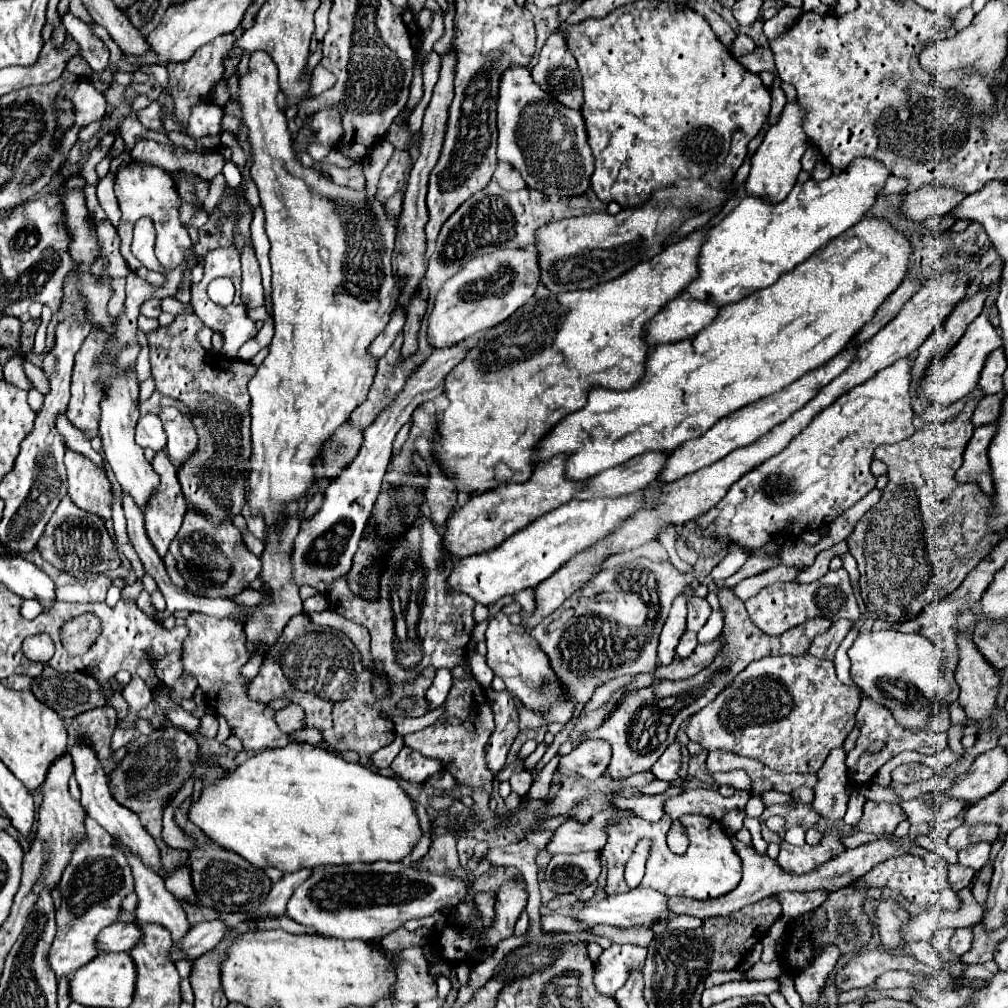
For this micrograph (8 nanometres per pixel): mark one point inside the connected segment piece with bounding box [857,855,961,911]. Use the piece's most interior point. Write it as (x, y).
(925, 886)

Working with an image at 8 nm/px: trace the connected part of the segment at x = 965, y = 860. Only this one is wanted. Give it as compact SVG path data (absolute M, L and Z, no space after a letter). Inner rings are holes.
M989 843L969 845L969 847L965 847L965 849L961 849L961 851L957 853L959 863L965 865L965 867L971 867L971 869L975 869L975 871L979 871L979 869L987 863L987 859L989 859L989 849L991 849Z

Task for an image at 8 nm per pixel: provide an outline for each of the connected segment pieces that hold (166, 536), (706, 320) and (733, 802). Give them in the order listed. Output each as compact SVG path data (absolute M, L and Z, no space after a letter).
M165 449L155 455L151 465L159 473L161 485L155 503L145 511L145 529L159 557L165 557L169 543L177 535L187 513L187 501L177 479L177 467L171 463Z
M681 293L653 317L647 329L647 341L649 345L661 345L689 339L713 323L715 315L719 315L719 307L715 303L703 303L699 299L691 299L687 293Z
M687 789L677 797L665 801L665 811L679 819L685 813L703 813L711 819L721 819L733 809L743 809L749 795L745 791L735 791L731 797L723 797L717 789Z

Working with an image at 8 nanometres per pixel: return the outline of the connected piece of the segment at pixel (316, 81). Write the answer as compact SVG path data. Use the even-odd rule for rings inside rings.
M321 63L312 72L311 85L308 96L317 96L323 91L330 89L336 82L335 76L327 71Z

